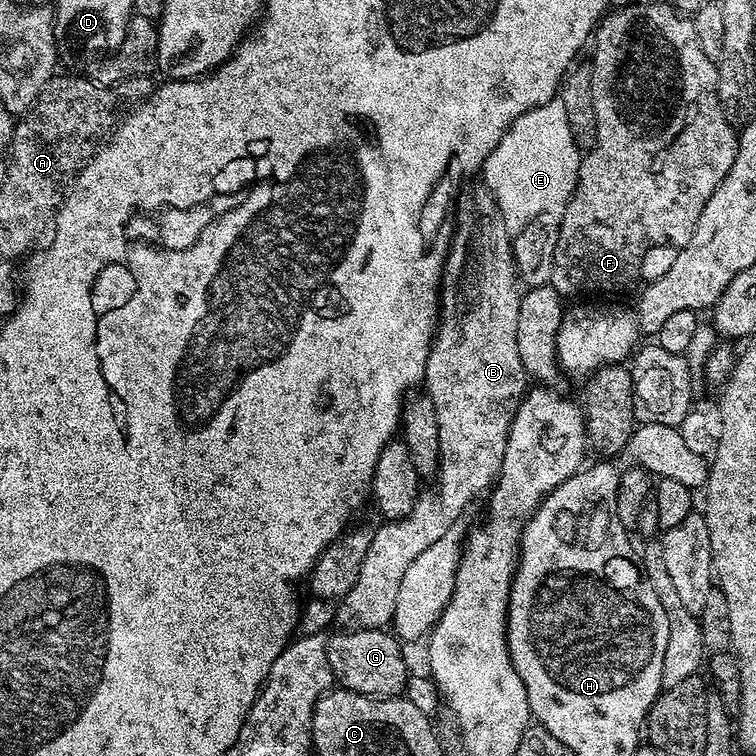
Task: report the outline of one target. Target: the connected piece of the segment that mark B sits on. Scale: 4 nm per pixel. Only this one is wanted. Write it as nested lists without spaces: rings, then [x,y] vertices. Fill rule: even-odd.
[[[467,188],[454,200],[452,245],[444,260],[440,314],[423,379],[423,383],[428,384],[426,394],[434,402],[434,410],[438,414],[440,470],[434,477],[436,492],[421,491],[410,514],[401,520],[381,523],[381,528],[372,532],[372,541],[366,550],[366,558],[362,558],[354,586],[350,586],[347,594],[335,605],[335,623],[349,632],[391,625],[394,605],[398,602],[398,589],[402,587],[402,578],[410,562],[414,562],[422,550],[434,546],[434,542],[438,542],[438,538],[442,538],[442,534],[446,534],[446,530],[461,519],[460,515],[479,492],[487,493],[491,489],[500,475],[512,416],[526,391],[526,373],[517,347],[518,306],[522,288],[516,275],[516,260],[512,257],[512,236],[487,188]]]

